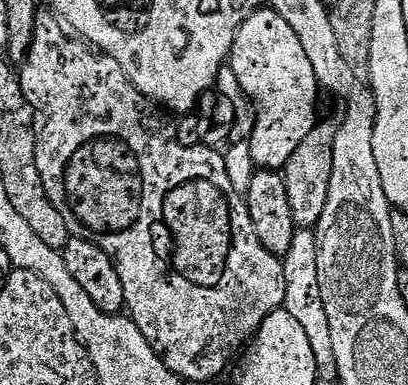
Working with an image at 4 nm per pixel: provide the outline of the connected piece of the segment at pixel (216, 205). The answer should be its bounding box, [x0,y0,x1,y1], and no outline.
[166,183,232,283]

